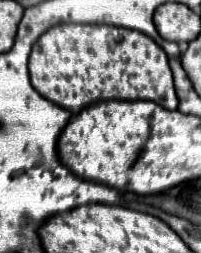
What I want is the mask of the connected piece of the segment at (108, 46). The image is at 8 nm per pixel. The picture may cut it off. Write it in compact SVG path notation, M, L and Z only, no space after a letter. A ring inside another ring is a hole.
M53 25L33 43L29 77L35 91L71 113L105 99L145 99L165 109L177 109L179 103L165 51L147 35L113 25Z

